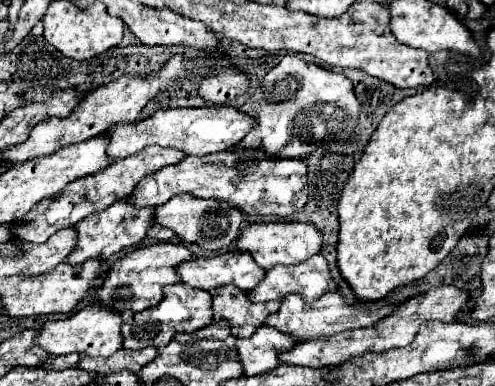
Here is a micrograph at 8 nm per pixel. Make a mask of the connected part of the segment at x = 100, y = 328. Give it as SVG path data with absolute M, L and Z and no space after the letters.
M86 306L80 312L76 312L74 316L68 316L64 320L44 322L42 328L38 330L36 344L44 352L54 354L54 356L78 352L78 354L86 354L86 356L104 356L106 358L122 348L120 326L122 326L120 314L112 314L110 310L106 310L102 306Z

